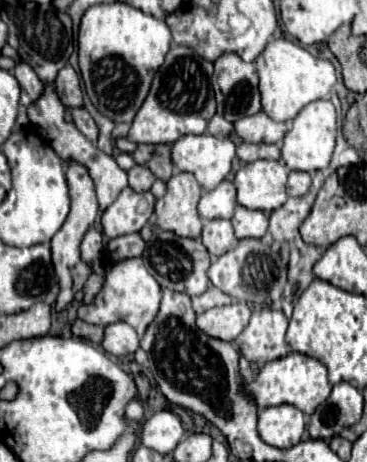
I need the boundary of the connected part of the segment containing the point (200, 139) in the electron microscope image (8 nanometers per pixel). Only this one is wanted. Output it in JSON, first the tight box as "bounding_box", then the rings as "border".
{"bounding_box":[173,134,235,190],"border":[[[211,134],[181,136],[173,144],[173,164],[181,172],[197,178],[203,190],[217,188],[231,170],[235,144],[231,138],[215,138]]]}

